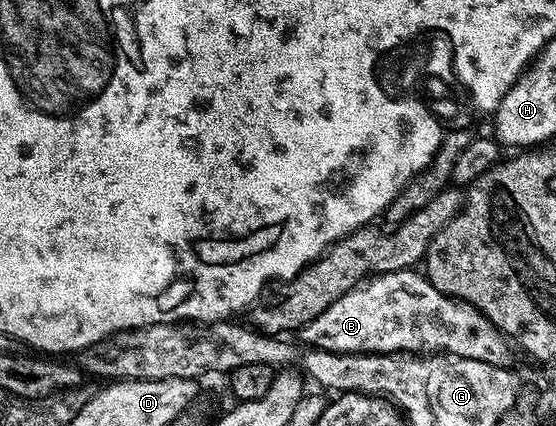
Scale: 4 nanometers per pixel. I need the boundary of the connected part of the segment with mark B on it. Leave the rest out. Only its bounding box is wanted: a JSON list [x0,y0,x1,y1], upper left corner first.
[296,269,511,366]

